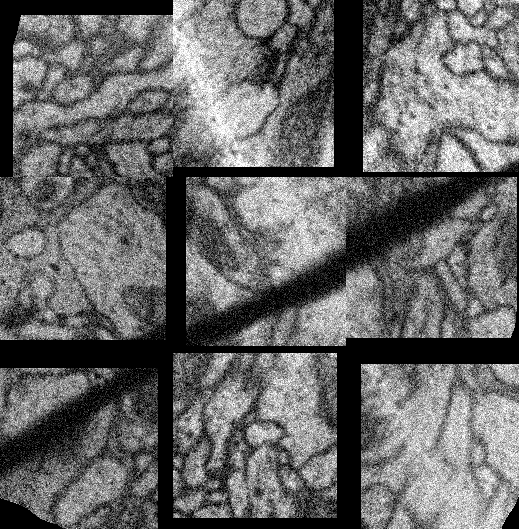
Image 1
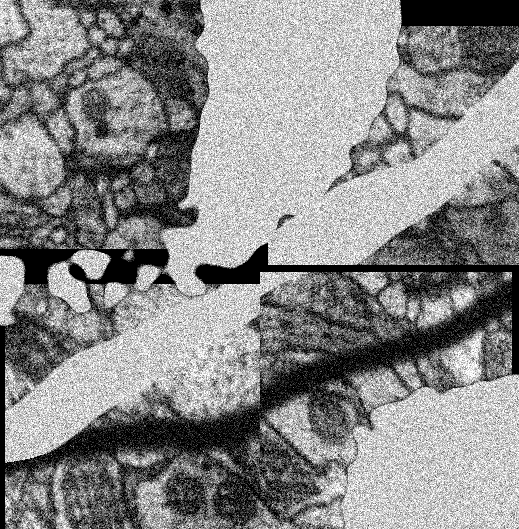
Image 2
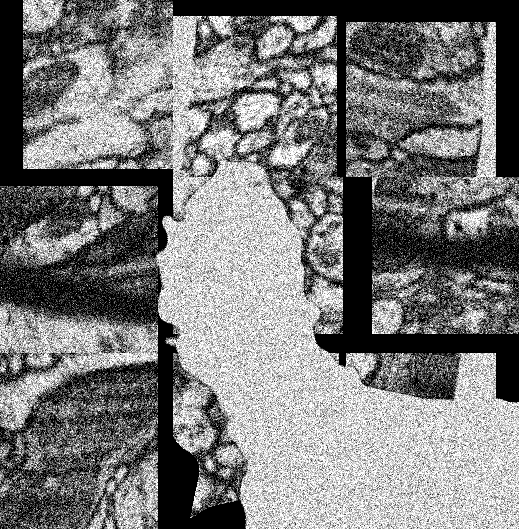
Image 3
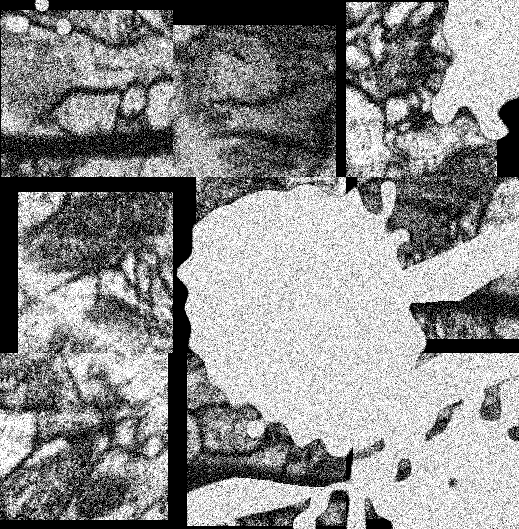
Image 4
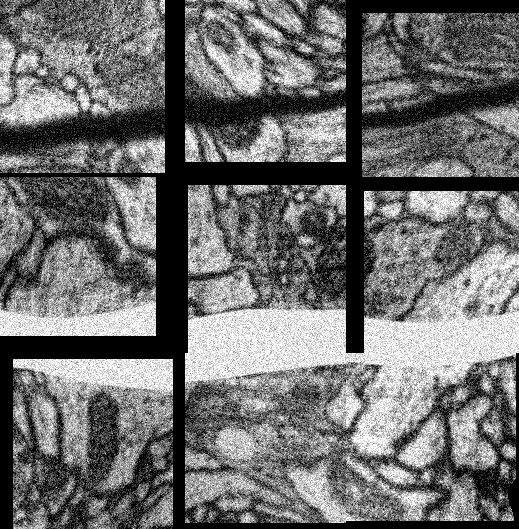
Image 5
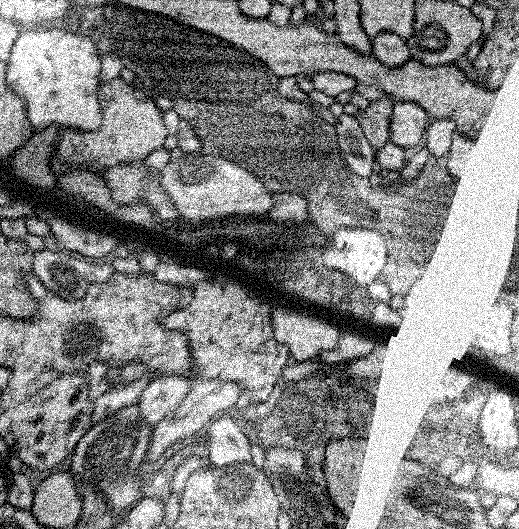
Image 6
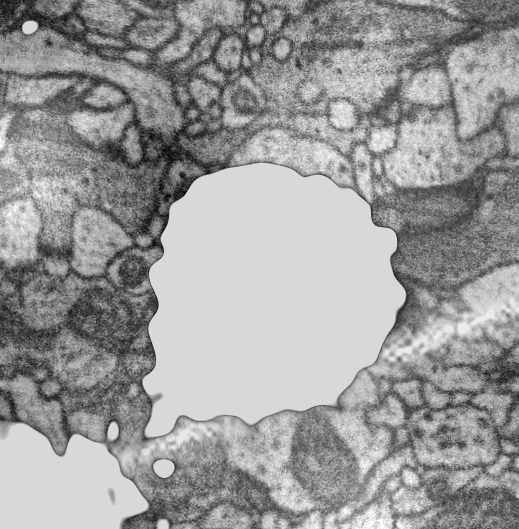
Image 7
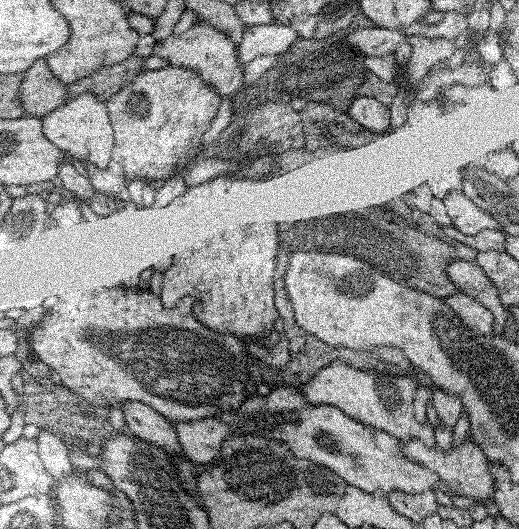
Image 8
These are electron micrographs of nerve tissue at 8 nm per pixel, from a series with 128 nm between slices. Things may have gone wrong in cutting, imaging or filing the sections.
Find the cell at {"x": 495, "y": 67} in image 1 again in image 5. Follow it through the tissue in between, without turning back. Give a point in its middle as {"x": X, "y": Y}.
{"x": 393, "y": 473}

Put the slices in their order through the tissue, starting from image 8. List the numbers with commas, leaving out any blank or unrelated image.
8, 2, 4, 6, 3, 5, 7, 1

